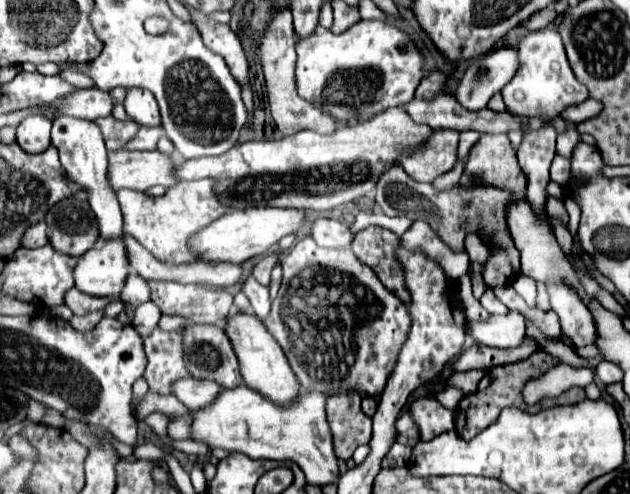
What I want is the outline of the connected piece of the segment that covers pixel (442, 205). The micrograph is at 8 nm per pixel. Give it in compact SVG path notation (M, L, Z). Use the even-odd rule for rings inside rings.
M397 164L391 172L385 172L377 184L375 202L387 216L407 216L409 220L427 220L431 228L441 236L441 240L453 250L465 250L465 234L475 232L479 236L489 238L489 258L483 266L483 280L489 288L509 286L521 274L519 250L513 244L513 238L507 228L507 208L517 200L513 192L473 184L459 186L455 184L451 190L439 192L433 184L423 184L411 180L403 168Z

